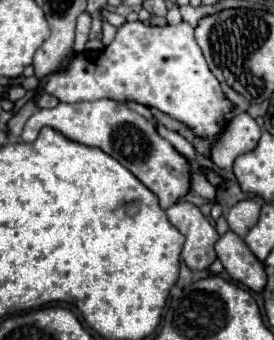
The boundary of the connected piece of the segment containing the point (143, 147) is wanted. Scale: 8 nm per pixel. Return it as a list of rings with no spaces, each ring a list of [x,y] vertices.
[[[96,100],[96,102],[76,102],[76,104],[58,104],[50,110],[38,110],[30,116],[22,130],[22,142],[34,142],[40,128],[50,126],[64,134],[68,140],[100,148],[102,152],[116,158],[122,166],[126,166],[142,184],[146,184],[160,200],[160,206],[166,210],[178,198],[182,198],[190,190],[190,164],[180,156],[168,140],[164,140],[156,128],[130,110],[122,102],[114,100]]]

